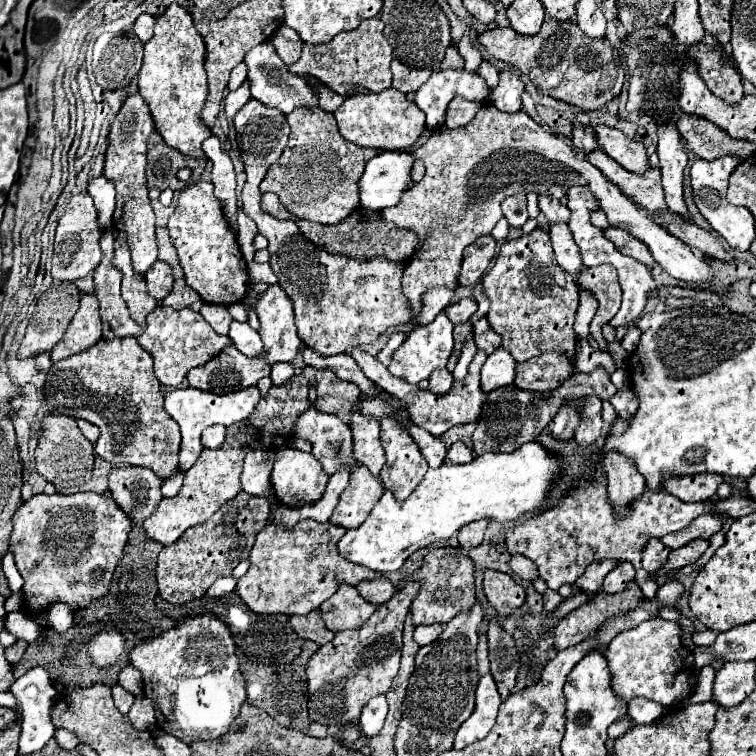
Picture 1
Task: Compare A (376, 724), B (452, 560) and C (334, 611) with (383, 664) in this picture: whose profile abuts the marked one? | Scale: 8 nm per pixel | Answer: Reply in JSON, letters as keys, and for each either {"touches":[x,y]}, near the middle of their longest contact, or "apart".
{"A":{"touches":[367,703]},"B":{"touches":[415,595]},"C":{"touches":[360,624]}}

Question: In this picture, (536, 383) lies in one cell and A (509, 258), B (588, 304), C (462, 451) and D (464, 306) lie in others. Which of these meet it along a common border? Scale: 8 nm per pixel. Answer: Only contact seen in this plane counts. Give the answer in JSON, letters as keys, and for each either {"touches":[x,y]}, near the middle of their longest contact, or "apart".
{"A":{"touches":[548,352]},"B":"apart","C":"apart","D":"apart"}

